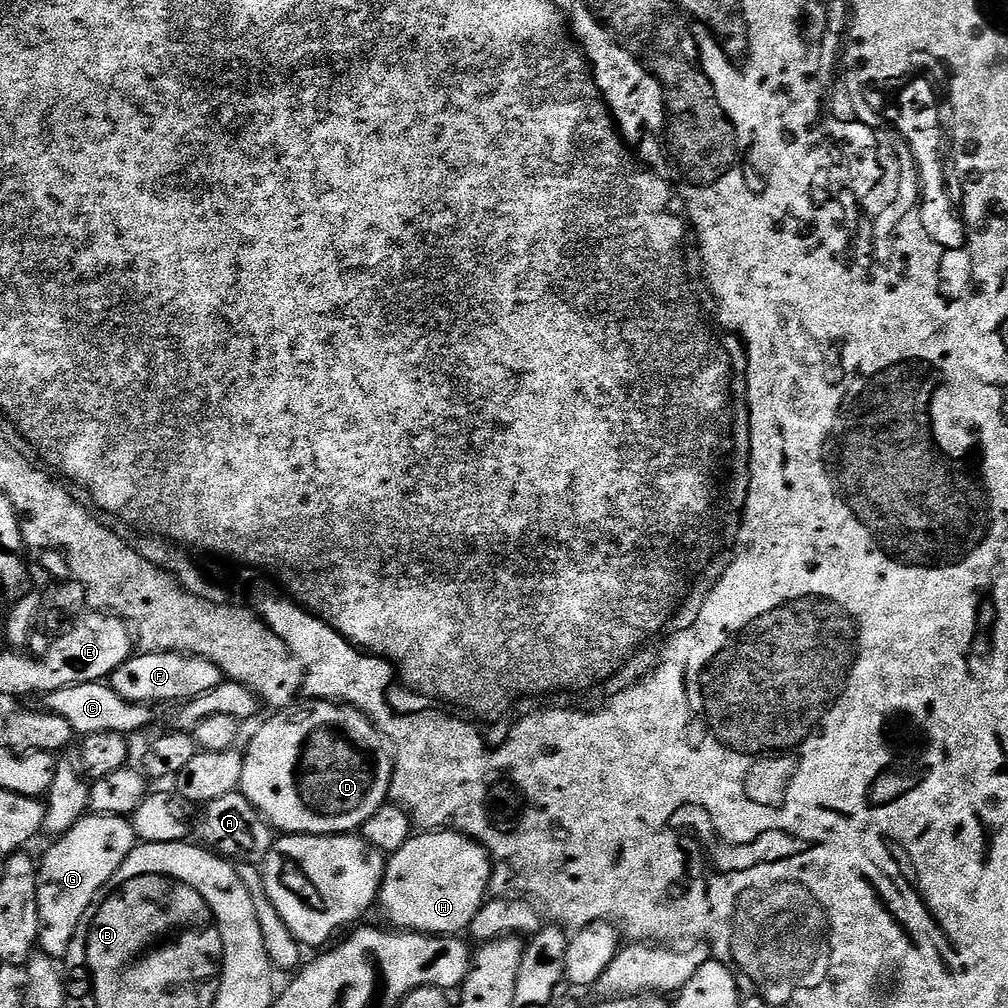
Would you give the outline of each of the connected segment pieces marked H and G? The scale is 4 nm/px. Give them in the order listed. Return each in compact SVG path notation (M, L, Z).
M424 830L387 857L378 908L400 930L460 934L471 929L474 914L484 905L493 871L494 861L479 840L455 830Z
M86 814L65 836L59 837L48 848L38 864L36 873L36 905L40 923L39 951L60 962L74 942L74 934L90 910L90 902L114 878L116 871L136 849L138 839L133 821L127 816L97 816Z

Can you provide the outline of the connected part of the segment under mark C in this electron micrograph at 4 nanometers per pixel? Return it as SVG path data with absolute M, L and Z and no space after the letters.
M86 682L85 684L71 684L62 686L62 690L54 690L43 697L45 709L70 722L73 733L83 738L90 734L106 734L107 732L122 732L133 734L148 728L152 724L151 704L135 704L122 698L108 682Z

